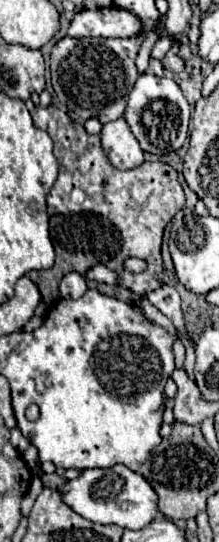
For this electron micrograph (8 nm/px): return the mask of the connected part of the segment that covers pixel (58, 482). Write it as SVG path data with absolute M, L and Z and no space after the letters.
M57 473L53 474L44 474L41 478L43 485L45 487L49 487L52 489L60 489L66 482L68 482L66 479L64 479L61 475Z

